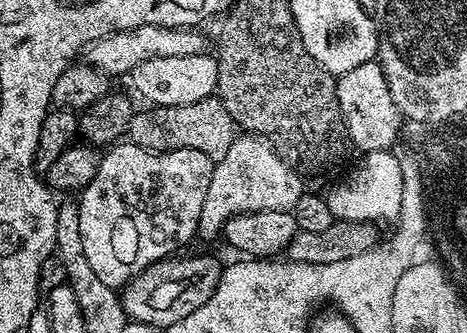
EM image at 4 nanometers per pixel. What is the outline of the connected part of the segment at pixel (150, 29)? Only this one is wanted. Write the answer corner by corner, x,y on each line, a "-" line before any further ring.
146,24
133,30
114,32
104,40
98,40
86,49
85,60
88,65
103,69
108,78
115,78
126,77
137,66
141,66
141,62
149,62
149,58
189,58
204,55
207,51
206,38
194,27
176,28
163,24

